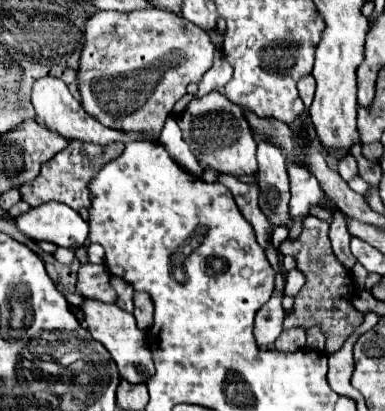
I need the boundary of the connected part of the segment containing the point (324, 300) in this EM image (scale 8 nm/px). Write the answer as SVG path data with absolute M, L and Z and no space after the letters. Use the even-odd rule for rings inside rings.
M307 216L301 236L295 242L285 240L281 244L281 252L293 254L297 258L297 268L307 276L305 286L295 296L295 312L285 318L283 328L289 330L295 326L303 326L303 328L321 326L323 334L327 336L325 354L329 356L343 346L343 342L353 334L353 330L357 326L363 324L365 316L351 306L351 298L357 294L357 288L353 286L351 274L343 266L339 266L339 260L331 254L331 244L329 244L327 232L329 232L327 222L323 222L315 216Z

